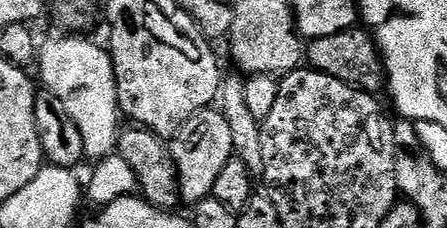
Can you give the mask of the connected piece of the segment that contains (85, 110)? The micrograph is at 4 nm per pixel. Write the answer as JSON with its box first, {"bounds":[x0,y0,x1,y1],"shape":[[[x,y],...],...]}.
{"bounds":[36,36,120,160],"shape":[[[62,36],[51,42],[43,41],[36,59],[36,70],[42,73],[45,93],[60,96],[68,116],[80,128],[80,140],[84,140],[86,158],[101,160],[115,153],[118,145],[120,111],[114,65],[109,53],[102,50],[86,36]]]}

